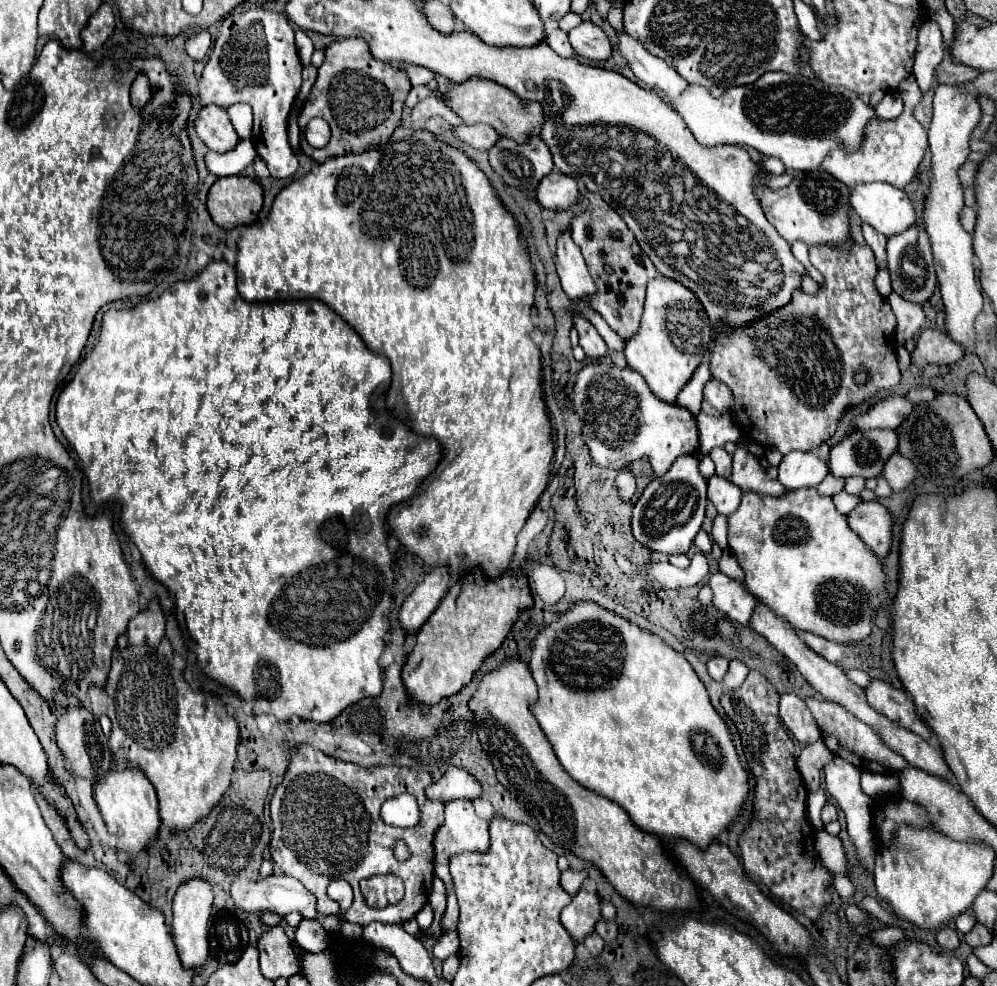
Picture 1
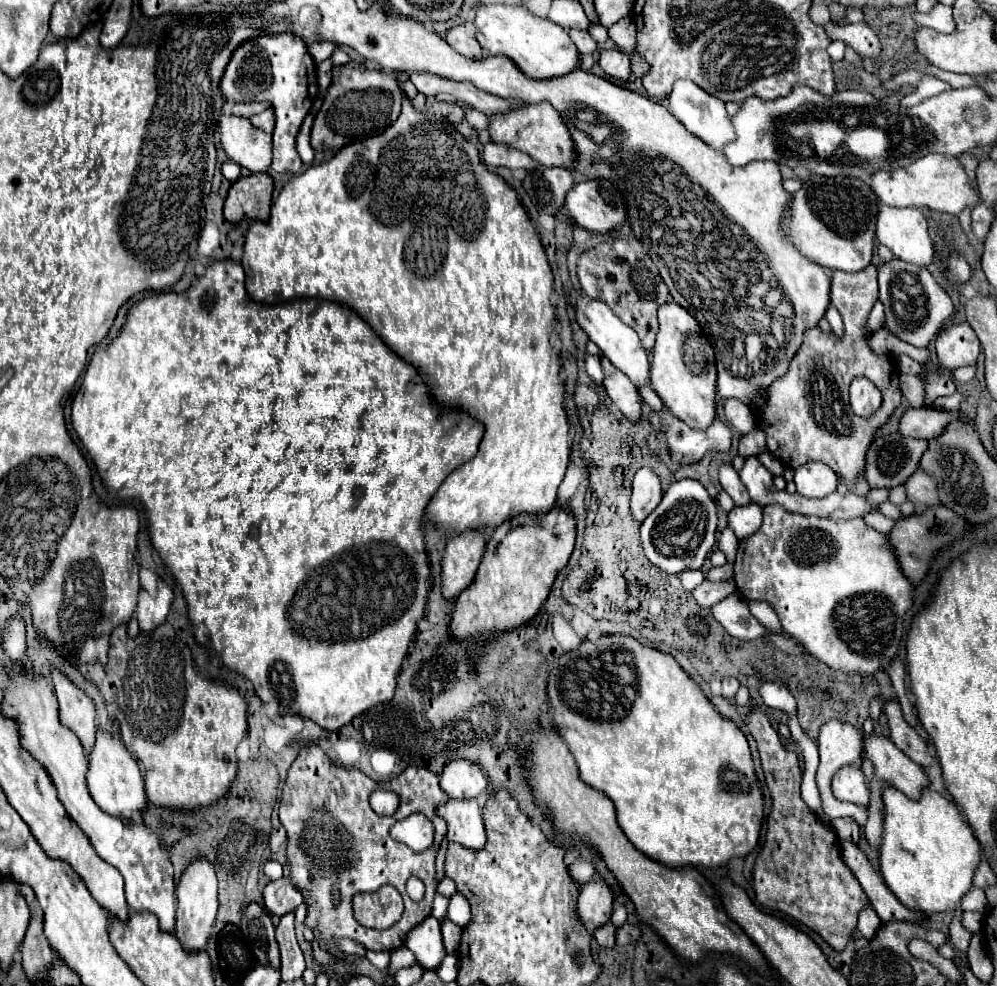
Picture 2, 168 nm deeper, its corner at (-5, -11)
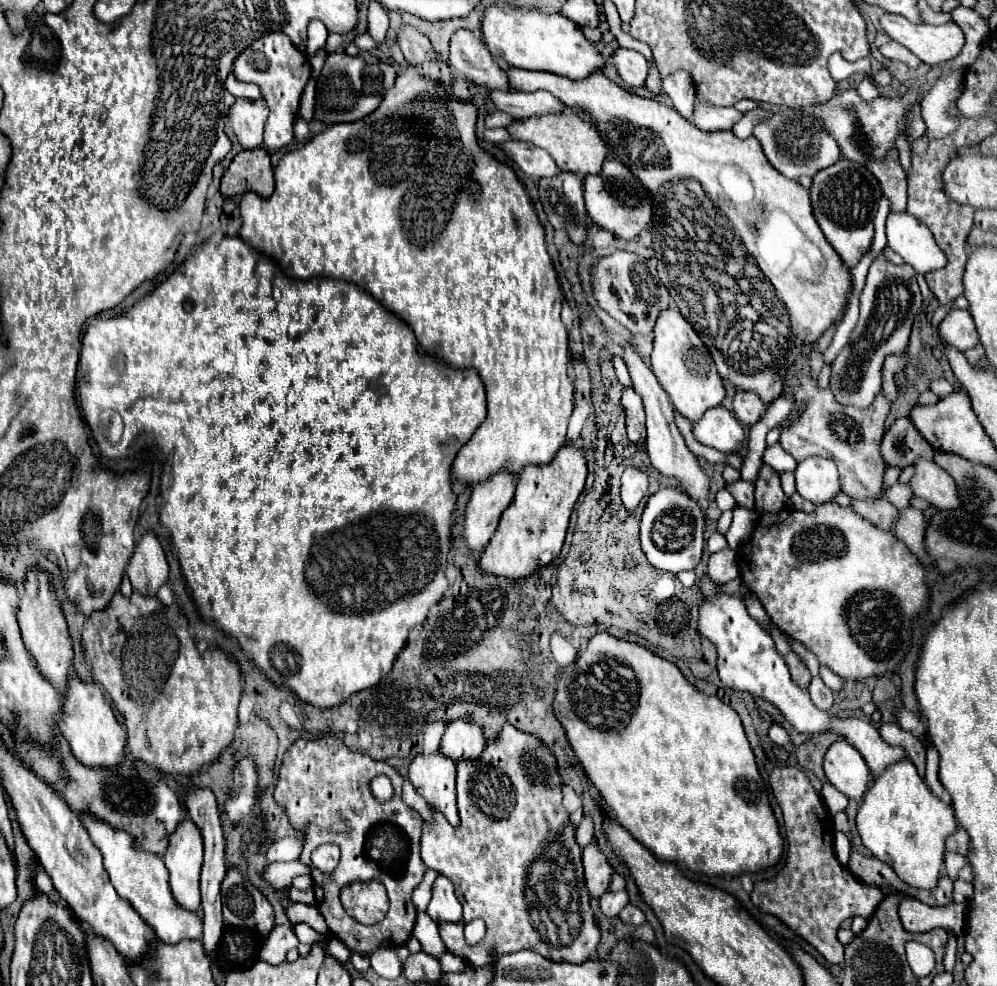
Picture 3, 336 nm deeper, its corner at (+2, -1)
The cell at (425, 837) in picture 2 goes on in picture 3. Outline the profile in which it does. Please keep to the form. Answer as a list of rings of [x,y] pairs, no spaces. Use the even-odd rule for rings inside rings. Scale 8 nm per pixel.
[[[504,723],[498,737],[484,747],[482,757],[462,759],[456,763],[456,769],[460,825],[452,827],[434,809],[434,823],[424,821],[422,827],[420,855],[426,867],[454,883],[454,893],[464,907],[464,921],[482,919],[486,923],[486,937],[476,945],[468,945],[462,925],[440,923],[438,931],[446,949],[474,967],[486,965],[490,951],[500,957],[502,953],[532,949],[550,961],[562,961],[566,959],[564,955],[570,955],[570,963],[584,963],[594,957],[600,943],[600,927],[584,885],[582,849],[576,843],[574,825],[562,805],[562,779],[554,753],[532,733]],[[430,827],[434,829],[432,833]],[[430,837],[434,837],[432,843]],[[526,891],[536,891],[536,895],[526,897]]]

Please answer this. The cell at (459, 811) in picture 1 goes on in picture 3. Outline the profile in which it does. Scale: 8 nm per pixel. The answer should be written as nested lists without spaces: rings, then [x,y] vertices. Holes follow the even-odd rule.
[[[440,751],[434,755],[416,755],[410,763],[408,777],[426,803],[438,809],[448,823],[456,827],[456,763]]]

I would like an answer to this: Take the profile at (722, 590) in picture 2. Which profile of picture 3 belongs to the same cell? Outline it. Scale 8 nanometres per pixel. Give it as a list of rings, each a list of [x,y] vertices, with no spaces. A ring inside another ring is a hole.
[[[722,549],[718,553],[712,553],[708,561],[708,575],[712,581],[724,585],[728,581],[734,581],[738,573],[738,563],[736,563],[736,551],[732,549]]]

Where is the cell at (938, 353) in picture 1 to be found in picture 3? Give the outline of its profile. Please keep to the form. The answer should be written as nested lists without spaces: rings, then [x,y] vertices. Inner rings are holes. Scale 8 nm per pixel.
[[[952,309],[940,323],[938,333],[944,341],[948,341],[950,345],[954,345],[960,351],[972,349],[980,343],[978,339],[978,331],[976,325],[970,317],[968,311],[964,309]]]

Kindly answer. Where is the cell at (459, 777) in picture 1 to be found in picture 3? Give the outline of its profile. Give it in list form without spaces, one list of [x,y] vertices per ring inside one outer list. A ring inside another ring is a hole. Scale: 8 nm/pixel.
[[[468,717],[454,719],[446,725],[440,751],[458,761],[458,759],[478,759],[486,747],[486,739],[478,723],[470,721]]]

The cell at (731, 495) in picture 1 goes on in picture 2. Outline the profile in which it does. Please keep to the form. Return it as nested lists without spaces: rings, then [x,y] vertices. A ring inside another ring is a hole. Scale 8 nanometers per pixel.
[[[749,503],[749,505],[741,505],[741,507],[735,505],[727,513],[727,521],[739,539],[749,537],[761,525],[761,507],[757,503]]]

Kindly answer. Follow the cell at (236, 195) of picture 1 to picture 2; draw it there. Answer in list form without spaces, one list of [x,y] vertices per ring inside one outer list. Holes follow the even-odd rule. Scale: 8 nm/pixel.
[[[253,173],[249,177],[239,177],[225,199],[225,219],[229,223],[239,223],[243,219],[267,221],[273,195],[273,179],[267,173]]]

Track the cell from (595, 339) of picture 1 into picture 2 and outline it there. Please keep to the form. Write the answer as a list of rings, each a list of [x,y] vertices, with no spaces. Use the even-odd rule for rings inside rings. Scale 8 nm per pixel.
[[[599,357],[599,361],[601,361],[603,373],[605,373],[603,385],[609,393],[609,397],[623,411],[625,417],[629,417],[631,421],[637,421],[641,415],[637,389],[633,387],[633,383],[629,383],[629,377],[623,371],[617,371],[617,367],[613,367],[613,363],[609,363],[609,359]]]

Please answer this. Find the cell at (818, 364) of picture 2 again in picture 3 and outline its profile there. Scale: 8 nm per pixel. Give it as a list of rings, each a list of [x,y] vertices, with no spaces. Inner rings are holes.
[[[802,351],[800,359],[788,369],[788,377],[786,377],[786,383],[788,385],[788,379],[794,375],[794,373],[800,373],[800,387],[796,391],[796,407],[800,403],[808,403],[808,407],[804,409],[804,413],[800,415],[798,421],[794,421],[792,425],[788,425],[782,435],[780,435],[780,443],[782,447],[796,459],[796,461],[804,461],[806,457],[812,457],[812,455],[818,455],[818,457],[826,457],[826,459],[832,459],[840,471],[840,479],[842,479],[842,491],[846,495],[850,495],[852,499],[880,499],[884,497],[884,471],[886,471],[886,461],[882,459],[882,453],[880,453],[880,443],[882,443],[882,437],[884,437],[884,421],[886,421],[886,415],[890,411],[890,403],[886,401],[884,395],[878,395],[874,399],[874,403],[868,407],[868,409],[854,409],[854,407],[842,407],[840,403],[834,401],[830,389],[824,389],[820,391],[818,389],[818,383],[816,381],[810,381],[808,373],[810,373],[810,361],[808,361],[808,355],[806,351]]]

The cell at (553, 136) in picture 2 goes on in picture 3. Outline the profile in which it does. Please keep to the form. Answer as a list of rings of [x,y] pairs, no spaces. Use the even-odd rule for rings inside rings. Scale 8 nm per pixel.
[[[570,113],[520,119],[508,127],[508,133],[520,141],[528,141],[546,149],[562,171],[570,171],[580,179],[584,179],[586,175],[600,173],[606,157],[610,155],[610,145],[600,137],[600,133],[582,117]]]

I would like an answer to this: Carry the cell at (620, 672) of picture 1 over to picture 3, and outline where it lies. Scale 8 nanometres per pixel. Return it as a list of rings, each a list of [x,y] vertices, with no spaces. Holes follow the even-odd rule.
[[[600,631],[590,639],[588,647],[580,651],[576,663],[572,667],[560,671],[558,693],[556,693],[556,699],[554,699],[554,711],[556,711],[558,719],[562,721],[562,725],[566,729],[566,735],[568,735],[568,741],[570,741],[576,757],[580,759],[588,779],[602,793],[606,805],[616,813],[616,821],[634,839],[638,839],[644,847],[648,847],[658,859],[678,863],[678,865],[686,865],[688,871],[704,873],[708,877],[712,877],[712,875],[738,877],[742,873],[760,873],[760,871],[764,871],[764,869],[778,863],[778,859],[782,855],[782,849],[784,849],[784,841],[780,837],[778,821],[776,821],[776,817],[770,809],[766,785],[760,777],[752,747],[746,739],[746,733],[744,733],[744,727],[740,723],[738,713],[730,705],[722,703],[718,697],[706,695],[706,693],[698,691],[694,685],[690,685],[688,679],[682,675],[682,671],[674,663],[650,653],[648,649],[644,649],[636,643],[620,641],[612,635],[608,635],[606,631]]]

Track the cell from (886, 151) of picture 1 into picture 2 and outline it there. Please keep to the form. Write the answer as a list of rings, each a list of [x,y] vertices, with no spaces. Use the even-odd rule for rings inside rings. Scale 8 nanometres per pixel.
[[[933,153],[913,161],[909,167],[899,167],[893,171],[875,171],[869,177],[869,189],[877,195],[881,203],[893,207],[929,207],[933,211],[945,211],[949,215],[959,215],[967,205],[977,205],[979,193],[969,185],[969,179],[959,165],[957,157]]]

